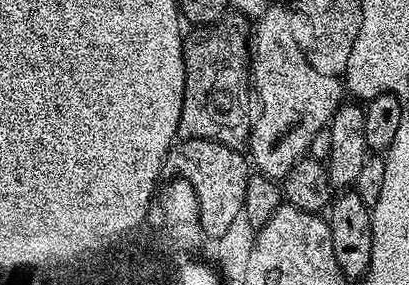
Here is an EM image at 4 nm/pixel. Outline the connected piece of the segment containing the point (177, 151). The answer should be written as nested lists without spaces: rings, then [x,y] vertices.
[[[181,139],[174,142],[165,155],[164,174],[169,177],[189,175],[197,195],[201,195],[201,219],[209,231],[230,230],[236,219],[242,218],[243,193],[247,193],[247,181],[251,163],[242,152],[228,142],[215,139]]]

